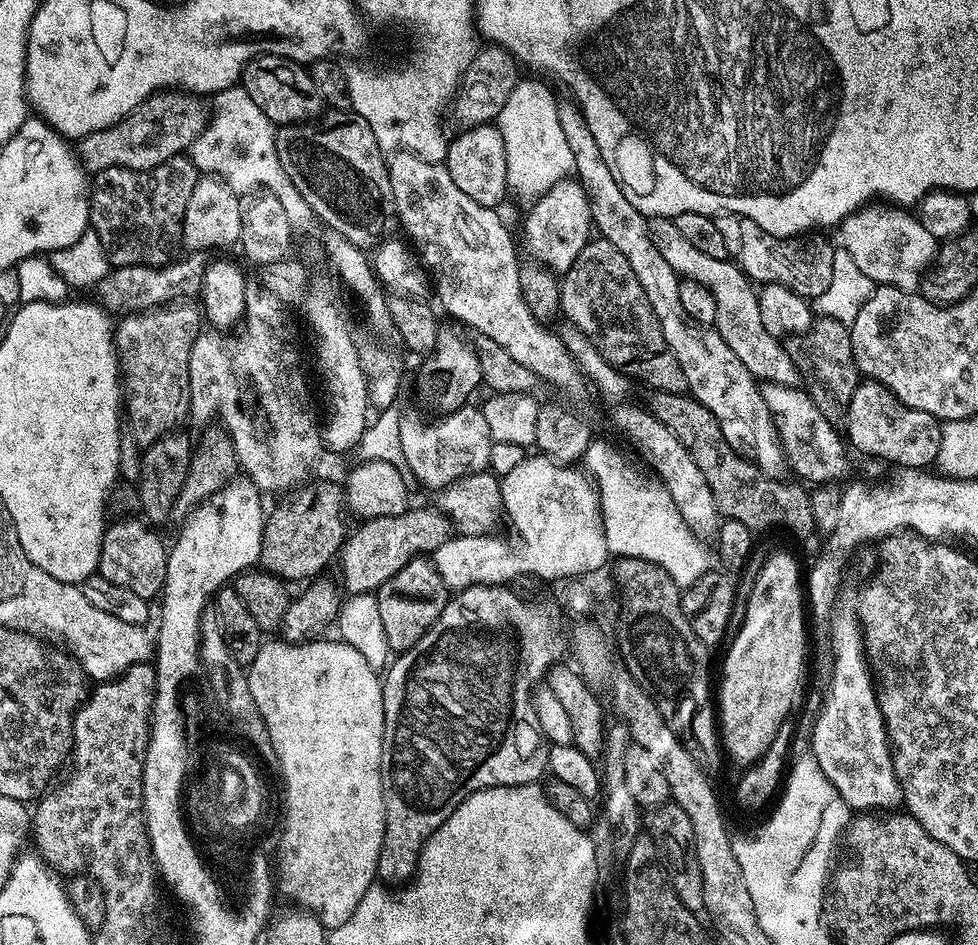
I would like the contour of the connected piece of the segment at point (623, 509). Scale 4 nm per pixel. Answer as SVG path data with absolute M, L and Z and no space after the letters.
M600 438L593 439L588 449L592 452L592 464L586 469L586 472L594 481L594 488L598 493L600 512L604 515L604 533L609 553L616 558L654 562L658 566L662 566L662 570L666 570L666 574L670 574L670 578L674 578L674 582L680 585L681 589L689 588L694 582L698 582L698 578L702 578L702 574L709 571L710 568L708 556L704 553L705 545L699 537L693 535L690 526L686 526L686 522L682 522L682 514L678 514L678 506L674 506L667 490L656 482L643 484L627 468L625 462L620 460L619 454L608 445L603 444Z

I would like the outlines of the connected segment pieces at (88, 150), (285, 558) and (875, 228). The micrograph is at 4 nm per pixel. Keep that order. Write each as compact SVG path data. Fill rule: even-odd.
M157 90L114 126L91 132L78 144L78 154L89 173L107 168L129 168L145 172L170 158L187 153L192 143L206 130L210 108L199 95L187 90Z
M314 480L289 491L281 499L285 500L273 512L271 509L267 513L264 521L259 563L272 575L288 582L308 582L319 577L319 572L331 560L333 563L337 559L350 532L350 527L348 528L347 522L344 521L345 489L340 484L331 484L328 480Z
M865 206L859 212L840 221L838 231L841 242L839 243L874 285L889 284L904 292L915 293L921 287L930 265L936 259L938 242L915 215L907 216L904 213L907 211L886 206L872 207L876 206Z

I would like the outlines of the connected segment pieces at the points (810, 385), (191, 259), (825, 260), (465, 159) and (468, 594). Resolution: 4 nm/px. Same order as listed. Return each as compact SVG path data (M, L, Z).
M820 318L813 323L803 344L802 355L798 354L796 361L806 391L827 421L841 423L849 400L860 383L859 373L852 360L851 331L847 325L838 321Z
M189 251L186 257L181 257L181 260L172 261L162 267L146 267L135 264L116 268L98 285L98 292L101 296L99 299L107 311L118 316L132 315L133 312L173 303L185 297L182 295L187 291L190 292L193 289L195 291L201 287L201 277L209 262L205 251Z
M741 219L741 230L742 250L738 264L749 280L761 280L759 283L764 286L780 284L805 298L816 297L830 286L834 248L820 237L823 235L775 236L762 230L762 226L758 226L752 220L745 219Z
M495 123L480 124L477 128L467 128L459 133L456 141L446 148L446 167L450 178L454 178L454 186L478 202L478 206L499 209L509 195L508 163L506 162L506 146L502 142L502 134Z
M483 587L457 591L449 599L448 605L442 610L440 617L430 626L430 630L426 630L426 634L422 634L422 638L417 642L415 647L416 664L411 664L408 658L396 658L387 665L388 677L385 675L382 680L385 705L392 707L393 704L396 708L412 708L412 712L402 713L397 718L396 724L389 723L384 729L382 766L380 767L382 790L384 791L384 841L382 842L382 850L378 854L376 874L381 881L385 880L385 882L383 881L385 885L400 884L399 886L404 886L415 877L416 869L420 867L420 852L424 849L424 843L440 829L442 822L446 822L446 818L450 818L450 814L454 814L457 806L464 801L466 790L473 793L481 792L484 788L509 788L515 784L534 784L541 779L540 775L545 775L550 745L538 726L534 689L547 677L551 669L557 667L557 664L552 660L552 656L556 656L556 652L544 652L544 660L528 660L528 652L524 652L524 634L526 632L524 608L520 608L520 604L514 603L517 593L515 591L504 592L500 596L500 604L484 604L484 592Z

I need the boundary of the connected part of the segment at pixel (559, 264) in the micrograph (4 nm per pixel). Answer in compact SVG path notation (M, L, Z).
M565 178L550 186L550 190L533 204L536 205L529 210L524 220L524 240L532 251L531 259L557 274L563 274L572 267L594 232L584 187L575 178Z

